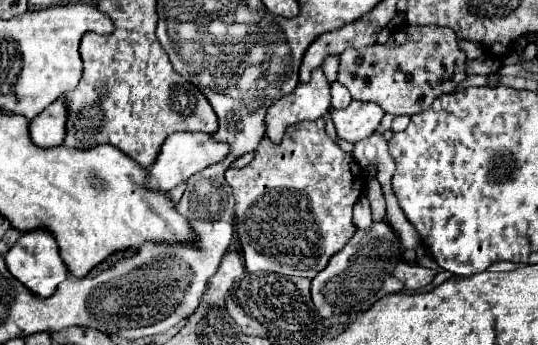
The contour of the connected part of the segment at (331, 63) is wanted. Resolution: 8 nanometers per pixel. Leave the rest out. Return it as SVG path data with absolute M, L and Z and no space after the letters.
M328 56L321 66L330 84L332 84L333 82L335 82L335 80L337 80L338 66L339 66L338 56Z

